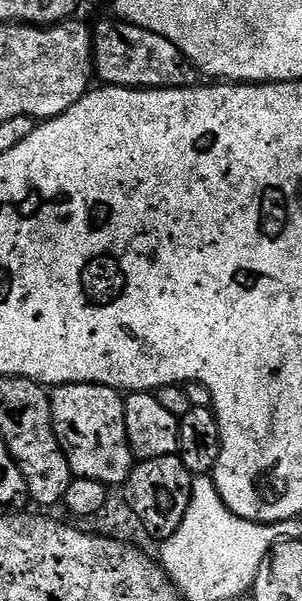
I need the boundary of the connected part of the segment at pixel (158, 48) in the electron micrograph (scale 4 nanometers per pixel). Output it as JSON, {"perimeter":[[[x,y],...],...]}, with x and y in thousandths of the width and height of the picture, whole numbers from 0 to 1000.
{"perimeter":[[[358,33],[305,45],[308,106],[338,138],[430,146],[530,146],[540,143],[649,143],[659,118],[623,93],[566,67],[497,50],[437,43],[430,37]]]}

